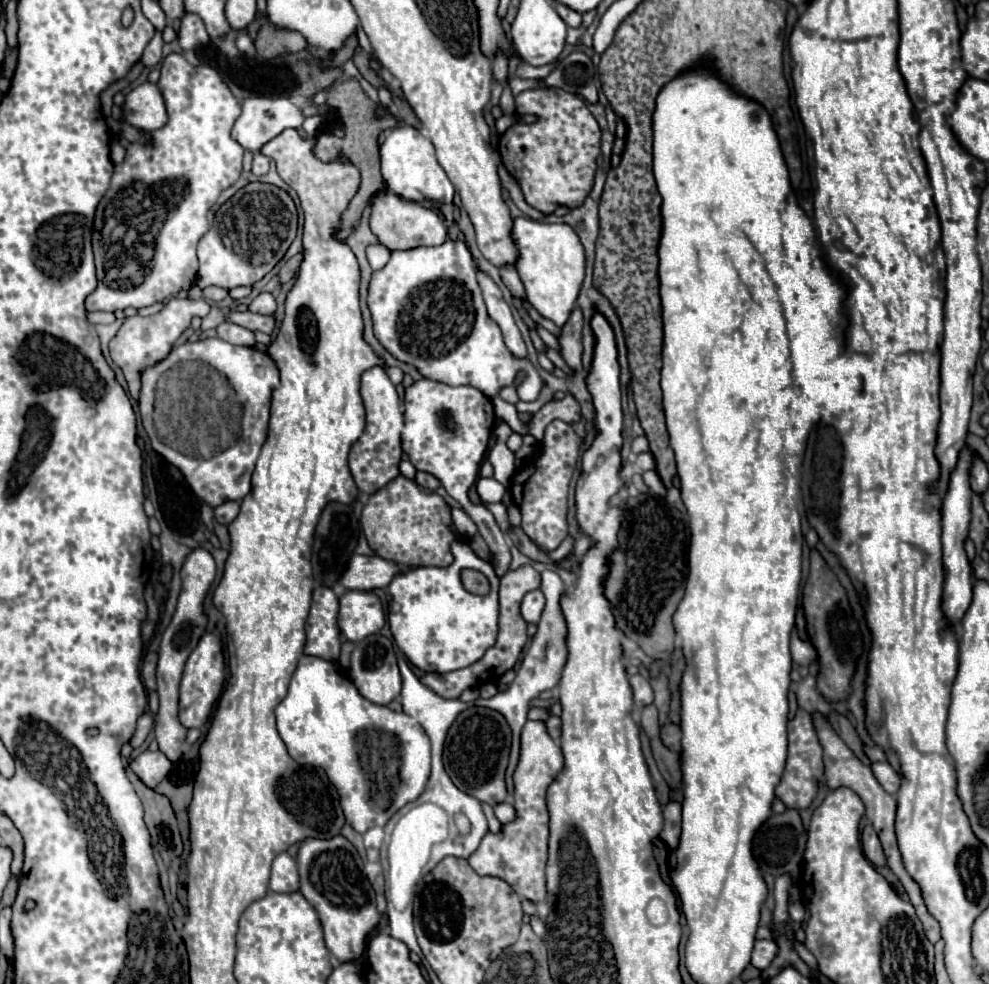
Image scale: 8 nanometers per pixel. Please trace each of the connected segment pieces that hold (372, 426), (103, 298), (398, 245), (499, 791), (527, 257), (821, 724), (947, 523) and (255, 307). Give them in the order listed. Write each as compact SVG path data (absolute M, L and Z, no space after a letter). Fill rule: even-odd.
M373 366L361 376L361 398L365 404L367 424L359 440L353 444L349 452L349 468L357 488L365 494L375 494L379 488L387 486L391 480L399 476L399 460L403 454L401 447L401 431L403 428L402 403L397 396L393 382L387 378L385 370Z
M169 54L163 60L157 86L165 98L169 122L161 130L147 132L145 142L131 142L125 148L125 160L115 166L111 186L95 210L93 254L99 284L85 300L89 312L115 312L127 306L143 308L187 294L197 278L197 242L209 230L207 212L219 194L241 176L243 150L231 138L231 128L241 114L241 106L221 74L209 66L191 66L181 54Z
M389 190L377 192L371 198L371 232L377 236L379 244L383 244L387 250L411 250L419 246L441 246L447 240L447 228L443 220L429 208L421 206L419 202L405 200Z
M471 706L455 718L453 726L447 732L443 750L445 772L459 790L475 796L481 802L495 806L497 802L503 802L507 796L505 768L509 760L509 748L511 728L507 720L495 710Z
M515 218L511 228L511 240L519 254L515 268L525 286L527 300L543 318L551 320L561 328L573 310L585 276L585 252L577 234L567 224L549 224L531 218Z
M815 714L813 720L815 720L815 726L817 726L819 742L821 742L821 746L823 746L825 778L827 778L829 788L833 790L833 788L839 788L839 786L847 786L847 788L851 788L853 792L857 792L857 796L863 800L863 804L865 804L865 808L867 808L865 814L867 814L867 818L873 822L873 828L877 830L877 834L879 834L879 838L881 838L881 844L883 844L883 850L885 850L885 856L887 856L887 864L889 864L889 868L893 870L893 874L899 878L899 882L903 884L905 892L909 894L911 904L915 906L917 916L921 918L921 922L923 922L923 926L925 926L927 938L935 944L935 942L941 938L941 926L939 926L939 922L929 914L929 910L927 910L927 906L925 906L925 902L923 902L923 896L921 896L921 888L919 888L919 884L909 876L909 872L905 870L903 860L901 860L901 852L899 852L899 846L897 846L897 836L895 836L897 800L881 788L881 784L877 782L877 778L875 778L873 772L871 772L871 768L867 768L865 764L861 764L861 762L857 760L857 756L855 756L855 754L843 744L843 740L833 732L833 728L831 728L829 722L825 722L819 714Z
M965 446L959 454L957 468L951 474L949 488L947 488L947 494L943 496L943 508L941 508L941 514L943 514L943 570L945 570L941 608L943 608L943 614L949 624L957 624L965 616L965 612L973 600L971 568L969 568L969 560L963 550L963 540L967 538L969 520L971 520L971 512L969 512L971 488L969 488L969 474L965 474L965 466L969 466L969 454L971 454L971 450Z
M259 294L251 304L249 304L249 310L251 312L257 312L257 314L265 314L265 316L269 316L269 314L273 314L275 312L275 298L271 296L271 294Z

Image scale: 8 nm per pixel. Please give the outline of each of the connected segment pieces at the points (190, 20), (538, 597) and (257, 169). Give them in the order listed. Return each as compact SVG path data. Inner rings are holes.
M185 14L181 20L181 28L177 34L177 42L181 50L195 50L197 46L205 46L211 42L209 34L205 32L205 26L197 14Z
M541 590L527 592L523 596L523 602L521 602L521 616L523 616L523 620L527 624L537 624L543 606L545 606L545 596L541 594Z
M255 154L253 158L253 174L255 176L265 176L269 172L269 158L263 154Z

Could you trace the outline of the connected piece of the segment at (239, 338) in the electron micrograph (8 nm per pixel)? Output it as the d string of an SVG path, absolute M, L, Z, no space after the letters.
M223 322L217 326L217 336L229 344L237 344L237 346L255 346L255 338L251 330L245 330L237 324L231 322Z

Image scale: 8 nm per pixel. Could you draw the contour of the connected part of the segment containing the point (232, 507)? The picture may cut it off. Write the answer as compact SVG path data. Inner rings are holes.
M225 502L225 504L215 508L215 520L219 524L225 524L225 526L231 524L237 514L239 514L239 504L237 502Z

